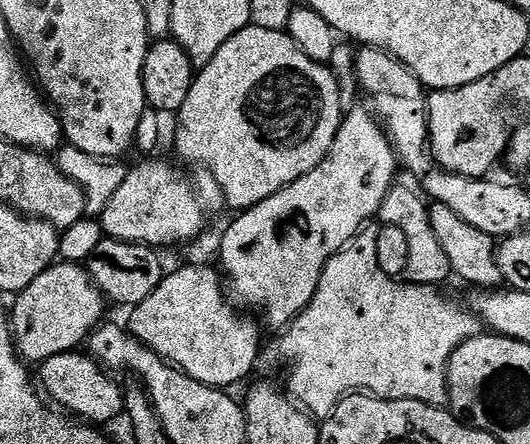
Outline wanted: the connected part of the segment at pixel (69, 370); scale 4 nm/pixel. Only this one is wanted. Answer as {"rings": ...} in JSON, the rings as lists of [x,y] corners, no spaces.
{"rings":[[[80,350],[59,353],[40,364],[39,371],[41,371],[40,390],[50,400],[53,398],[58,403],[56,406],[62,412],[89,425],[102,425],[101,423],[109,423],[112,419],[118,418],[120,420],[122,418],[125,409],[122,388],[119,383],[117,387],[116,381],[113,380],[116,378],[107,373],[105,368],[88,354],[82,353]]]}

